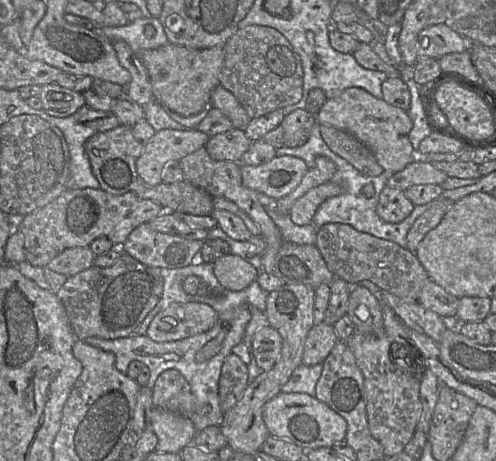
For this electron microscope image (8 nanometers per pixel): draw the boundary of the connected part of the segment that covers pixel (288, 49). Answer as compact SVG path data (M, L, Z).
M259 25L239 28L224 45L219 84L238 99L251 119L299 102L303 83L300 56L273 28Z

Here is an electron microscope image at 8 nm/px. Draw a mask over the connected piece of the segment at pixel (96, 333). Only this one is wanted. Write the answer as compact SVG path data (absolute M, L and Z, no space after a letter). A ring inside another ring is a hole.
M127 253L108 267L92 267L68 277L57 292L71 329L78 340L131 336L161 299L163 278L158 268L147 266Z

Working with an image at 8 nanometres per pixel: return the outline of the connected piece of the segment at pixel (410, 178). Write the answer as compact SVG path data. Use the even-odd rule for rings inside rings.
M417 157L403 170L394 173L388 179L388 186L402 191L413 185L436 184L441 186L448 177L430 162Z

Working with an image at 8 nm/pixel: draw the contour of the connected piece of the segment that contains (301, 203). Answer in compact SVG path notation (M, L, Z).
M331 180L311 188L298 198L288 212L291 220L297 225L310 224L318 207L327 199L345 192L342 183Z

